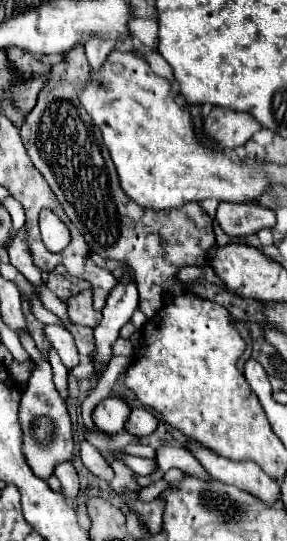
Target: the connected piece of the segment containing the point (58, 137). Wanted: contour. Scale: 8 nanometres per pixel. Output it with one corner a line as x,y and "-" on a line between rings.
83,44
73,46
63,54
63,62
51,68
45,86
39,92
35,108
25,116
19,132
21,142
41,176
51,184
69,220
79,228
91,252
103,258
117,258
135,270
139,288
139,308
147,318
153,318
163,308
163,292
183,292
175,278
181,266
207,264
207,250
215,244
211,218
197,202
153,212
133,204
119,186
119,178
111,156
103,144
101,130
93,124
77,100
77,88
89,76
89,62

